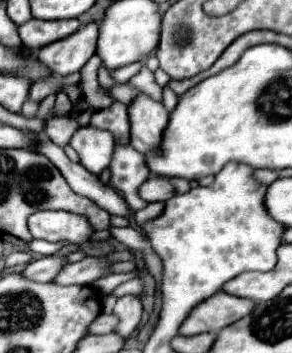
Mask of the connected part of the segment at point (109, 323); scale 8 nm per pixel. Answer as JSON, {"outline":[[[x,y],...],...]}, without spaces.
{"outline":[[[102,313],[92,325],[90,325],[90,333],[112,333],[114,325],[118,325],[118,317],[114,317],[114,313],[106,315]]]}

